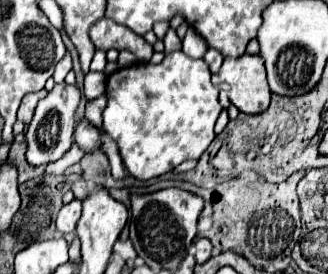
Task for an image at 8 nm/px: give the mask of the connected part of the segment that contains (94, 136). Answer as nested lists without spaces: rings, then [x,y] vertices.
[[[82,119],[76,125],[74,139],[80,145],[80,149],[86,151],[86,153],[92,153],[92,151],[98,151],[100,149],[100,131],[88,119]]]

